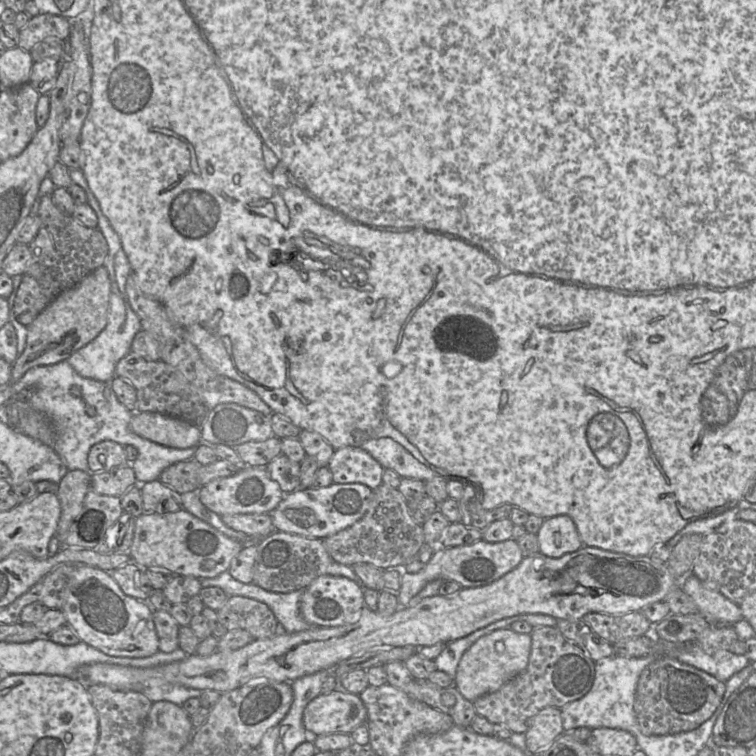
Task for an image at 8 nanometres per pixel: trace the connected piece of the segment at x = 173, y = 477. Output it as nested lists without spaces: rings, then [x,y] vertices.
[[[195,459],[177,462],[166,468],[159,480],[179,494],[195,491],[201,487],[198,470],[201,464]]]

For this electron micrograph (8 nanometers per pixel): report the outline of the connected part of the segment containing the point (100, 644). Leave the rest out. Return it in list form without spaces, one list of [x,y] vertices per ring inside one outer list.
[[[75,565],[64,589],[61,611],[82,642],[115,657],[142,658],[159,651],[159,638],[148,601],[126,595],[109,572]]]

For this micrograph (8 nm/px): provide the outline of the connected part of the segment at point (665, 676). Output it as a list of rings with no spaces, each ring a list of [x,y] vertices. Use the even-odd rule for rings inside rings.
[[[662,656],[648,665],[637,684],[634,712],[645,735],[666,735],[690,731],[707,721],[721,704],[726,684],[703,670]]]

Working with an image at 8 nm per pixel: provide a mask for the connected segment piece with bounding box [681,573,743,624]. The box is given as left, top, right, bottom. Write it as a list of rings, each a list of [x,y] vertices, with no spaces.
[[[692,573],[681,581],[681,588],[697,605],[710,624],[733,624],[743,619],[742,610],[721,593],[706,588]]]

